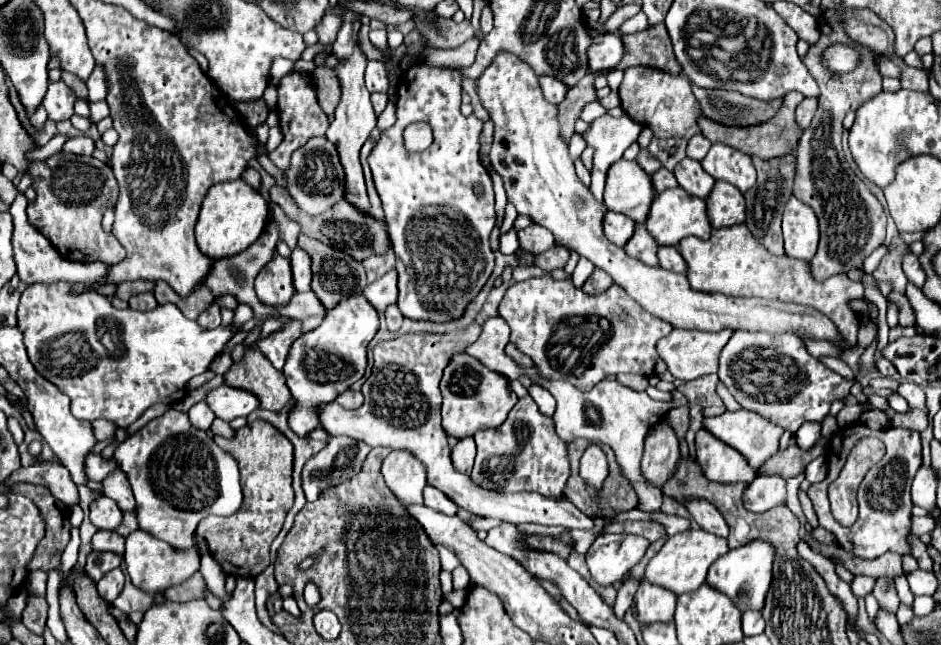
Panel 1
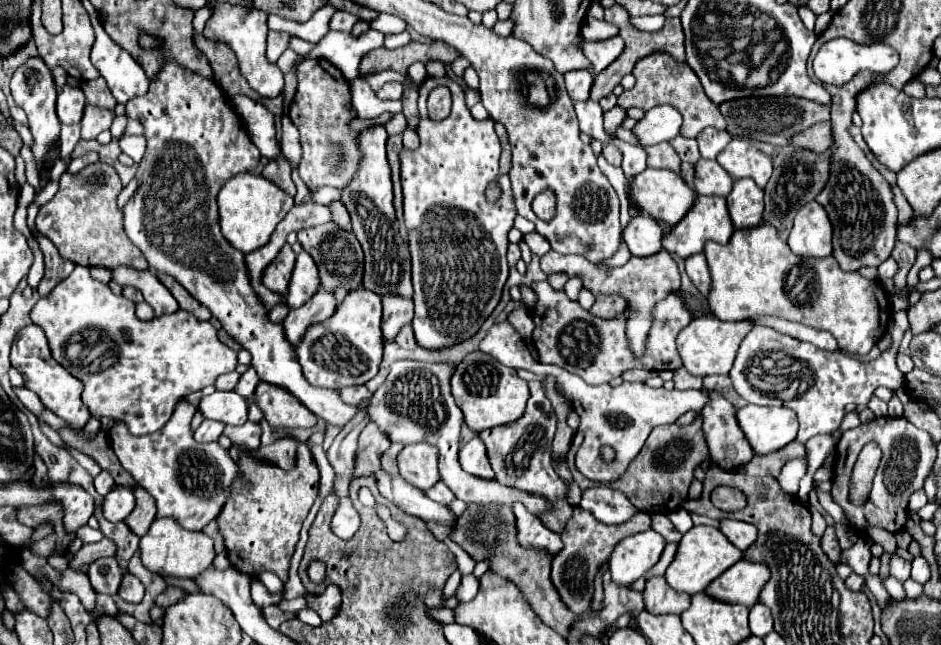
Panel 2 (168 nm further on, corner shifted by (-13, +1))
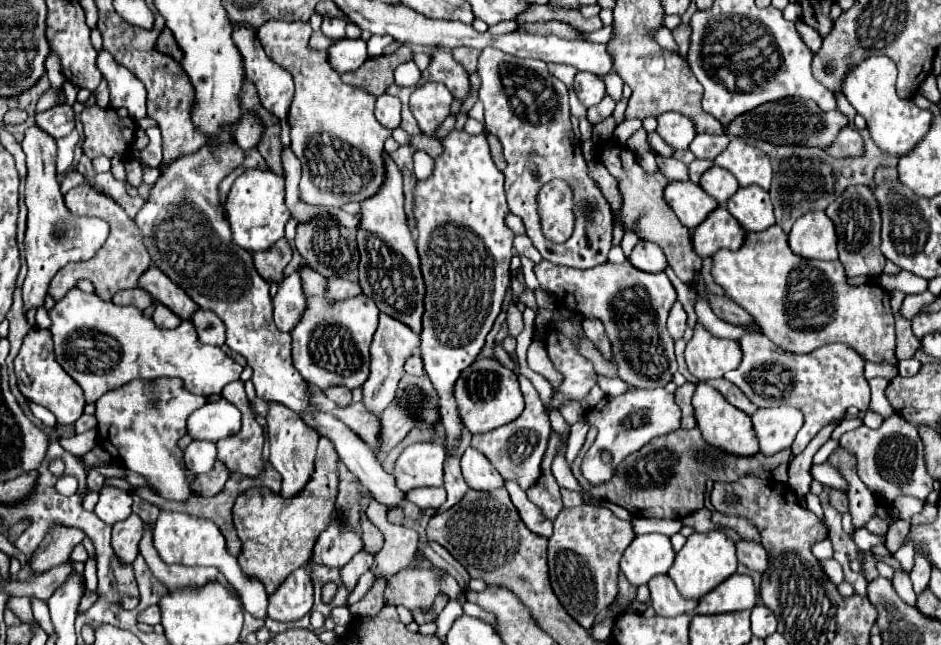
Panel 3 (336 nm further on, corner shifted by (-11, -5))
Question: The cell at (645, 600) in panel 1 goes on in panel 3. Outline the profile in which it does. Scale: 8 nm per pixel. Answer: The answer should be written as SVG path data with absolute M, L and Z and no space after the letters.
M656 575L648 583L652 593L652 607L662 617L676 617L680 613L692 613L696 607L696 599L684 599L674 581L668 575Z

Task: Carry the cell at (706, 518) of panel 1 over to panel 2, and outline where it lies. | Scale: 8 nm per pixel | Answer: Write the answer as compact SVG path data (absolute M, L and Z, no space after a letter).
M722 519L720 521L720 531L742 551L748 549L750 543L756 541L756 527L744 521L736 519Z

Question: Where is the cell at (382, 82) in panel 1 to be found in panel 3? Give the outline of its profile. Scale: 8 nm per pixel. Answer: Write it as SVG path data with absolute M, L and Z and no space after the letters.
M382 95L376 101L376 119L386 129L400 127L400 101L392 95Z

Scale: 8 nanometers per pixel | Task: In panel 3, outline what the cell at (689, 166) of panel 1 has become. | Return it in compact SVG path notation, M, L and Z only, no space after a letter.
M714 165L714 167L710 167L710 169L702 175L700 187L702 187L710 197L714 197L720 205L724 205L724 203L738 191L740 185L736 183L736 177L734 177L730 171Z

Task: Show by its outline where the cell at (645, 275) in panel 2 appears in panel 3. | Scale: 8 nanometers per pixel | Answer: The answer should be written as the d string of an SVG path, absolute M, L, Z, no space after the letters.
M542 259L536 267L540 289L554 295L558 307L580 313L584 319L598 319L612 343L612 355L618 367L618 377L630 389L666 387L678 365L674 357L674 339L666 329L666 317L676 301L676 291L666 273L644 273L632 267L630 261L622 265L602 263L592 269L574 269Z

